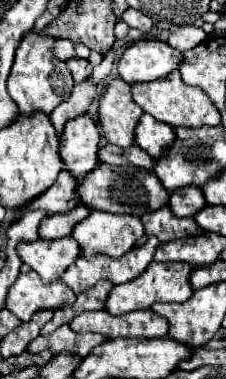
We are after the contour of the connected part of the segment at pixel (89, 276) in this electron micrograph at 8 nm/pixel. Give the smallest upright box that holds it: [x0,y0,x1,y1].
[62,237,160,293]

